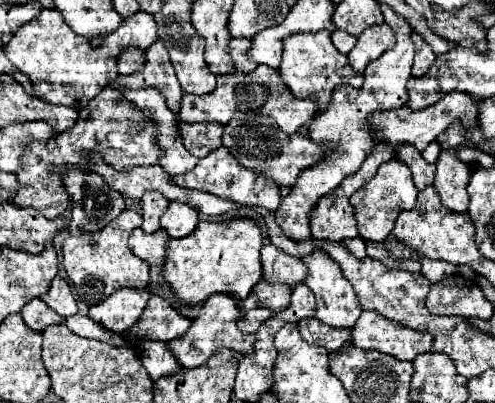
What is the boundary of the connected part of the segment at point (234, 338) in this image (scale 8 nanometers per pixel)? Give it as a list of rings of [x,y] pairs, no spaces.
[[[217,293],[217,295],[211,295],[201,311],[199,311],[199,317],[193,321],[191,329],[181,337],[181,339],[175,339],[169,343],[169,349],[175,353],[175,357],[179,359],[179,363],[183,367],[201,367],[209,361],[209,357],[219,351],[219,347],[227,347],[231,351],[239,351],[241,355],[247,355],[253,351],[253,345],[255,345],[255,333],[253,335],[245,335],[239,331],[237,323],[241,319],[241,309],[237,305],[237,299],[231,297],[231,295],[223,295],[223,293]]]

